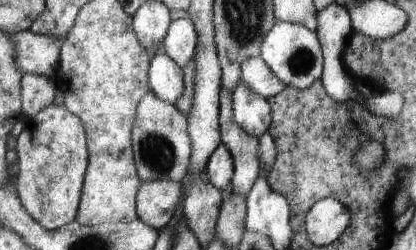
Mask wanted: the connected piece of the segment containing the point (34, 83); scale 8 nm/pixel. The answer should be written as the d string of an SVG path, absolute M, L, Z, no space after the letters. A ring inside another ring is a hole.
M24 74L21 79L23 117L31 117L52 105L58 89L53 77L43 74Z

